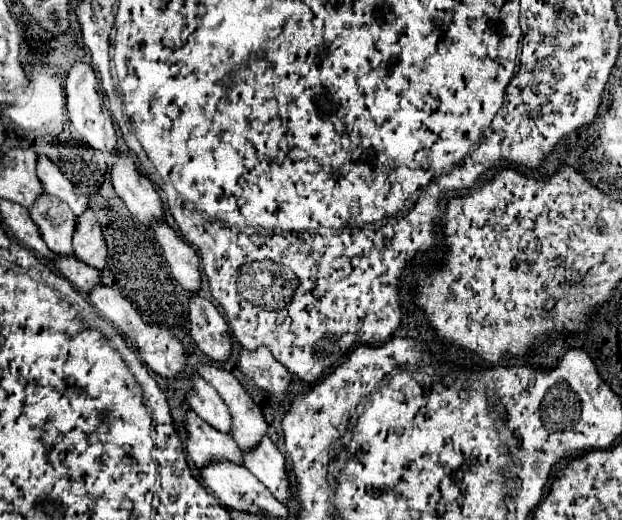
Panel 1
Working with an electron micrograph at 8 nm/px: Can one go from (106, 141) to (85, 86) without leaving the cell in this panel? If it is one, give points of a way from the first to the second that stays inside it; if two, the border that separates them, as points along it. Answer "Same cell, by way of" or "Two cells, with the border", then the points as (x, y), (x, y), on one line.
Same cell, by way of (99, 124)

